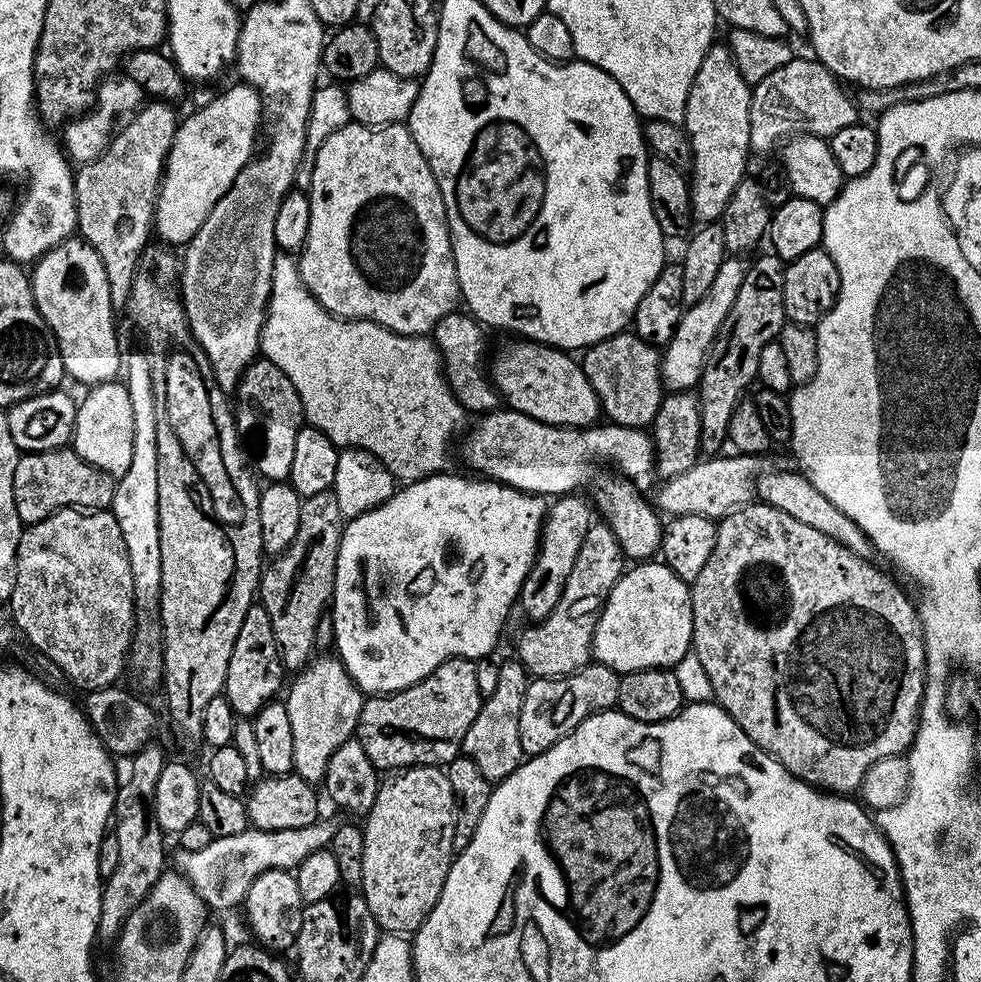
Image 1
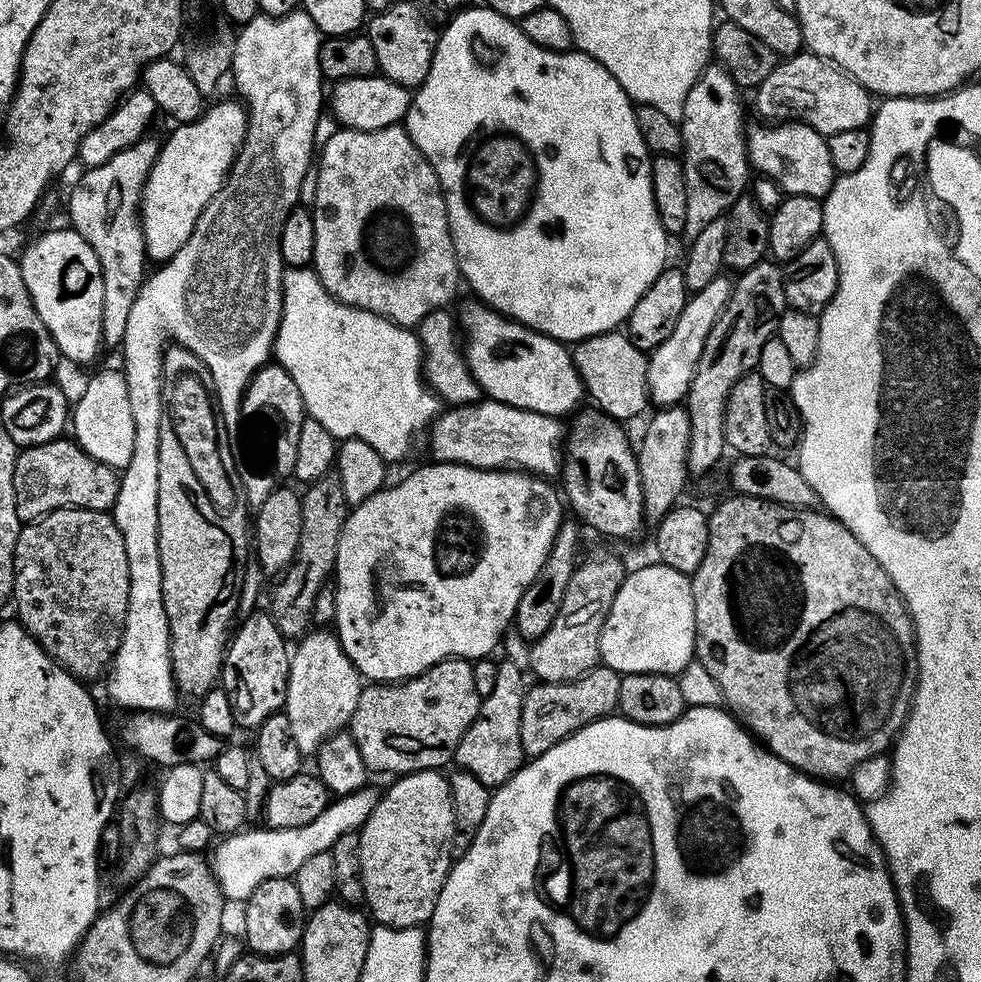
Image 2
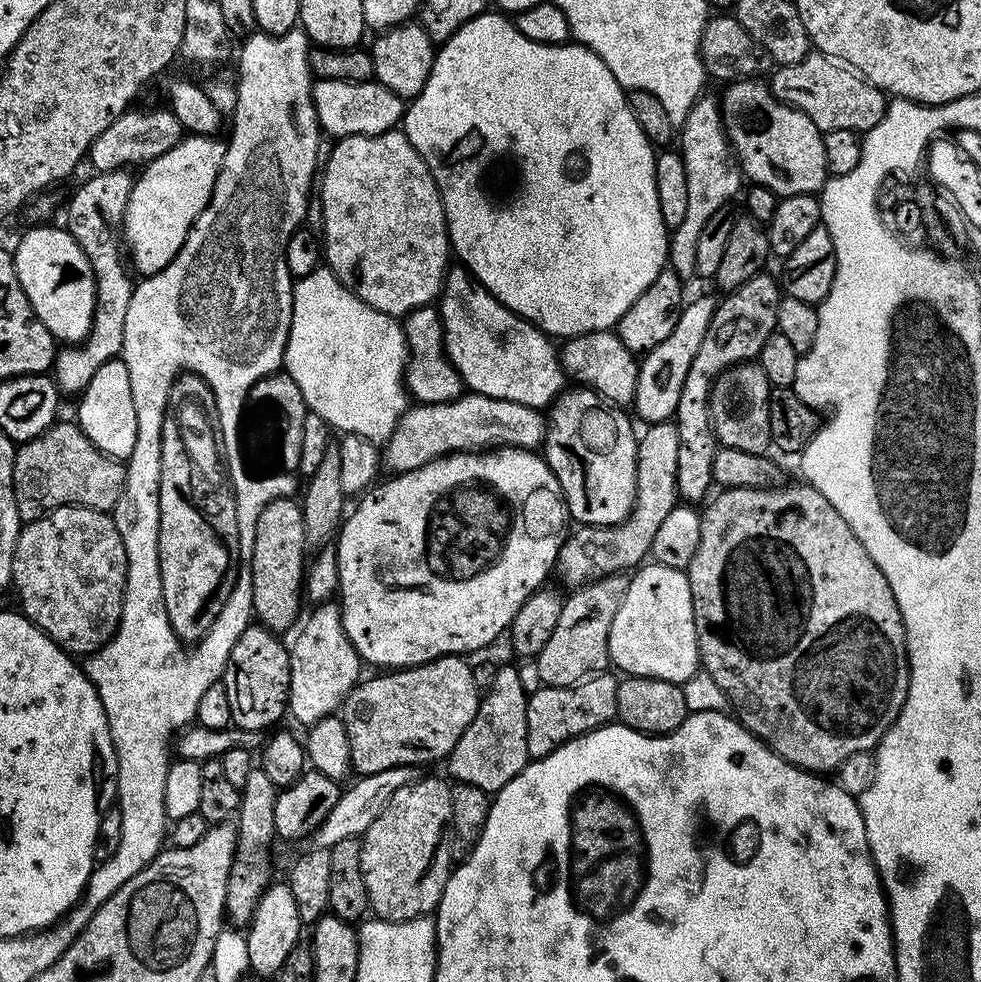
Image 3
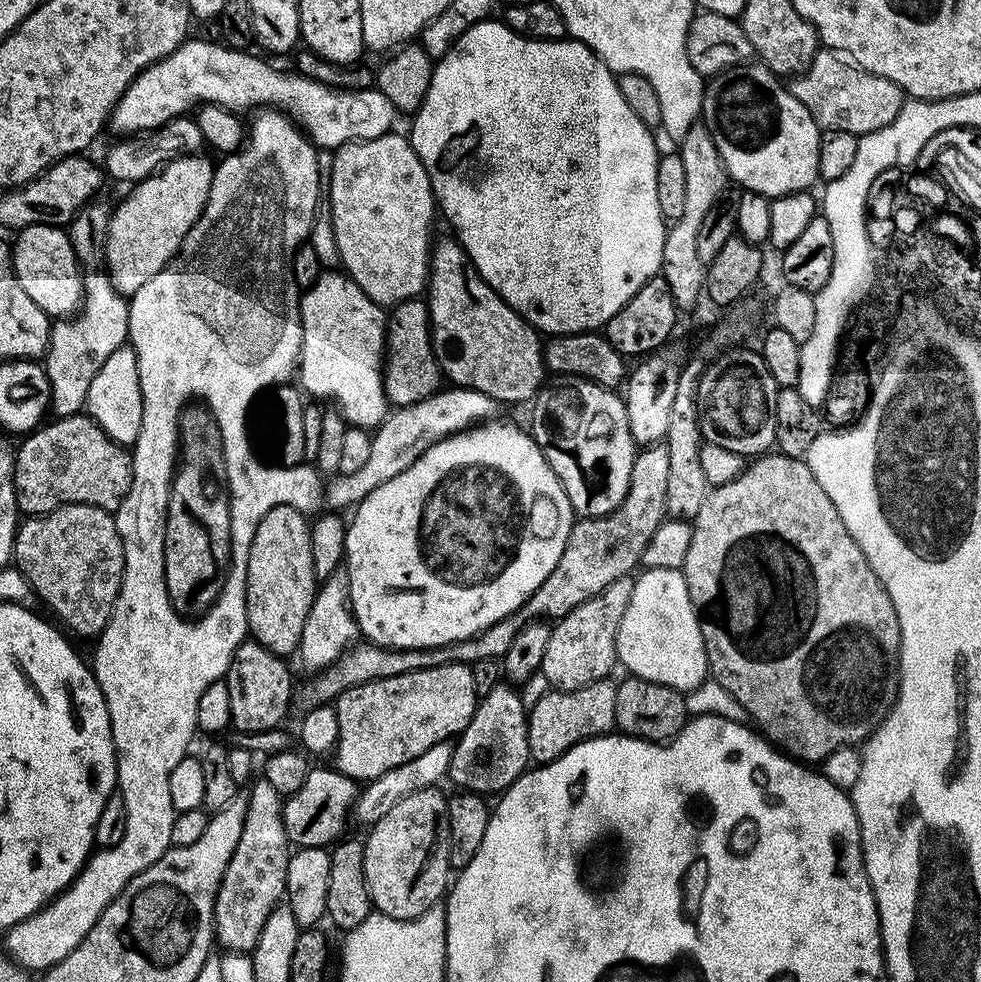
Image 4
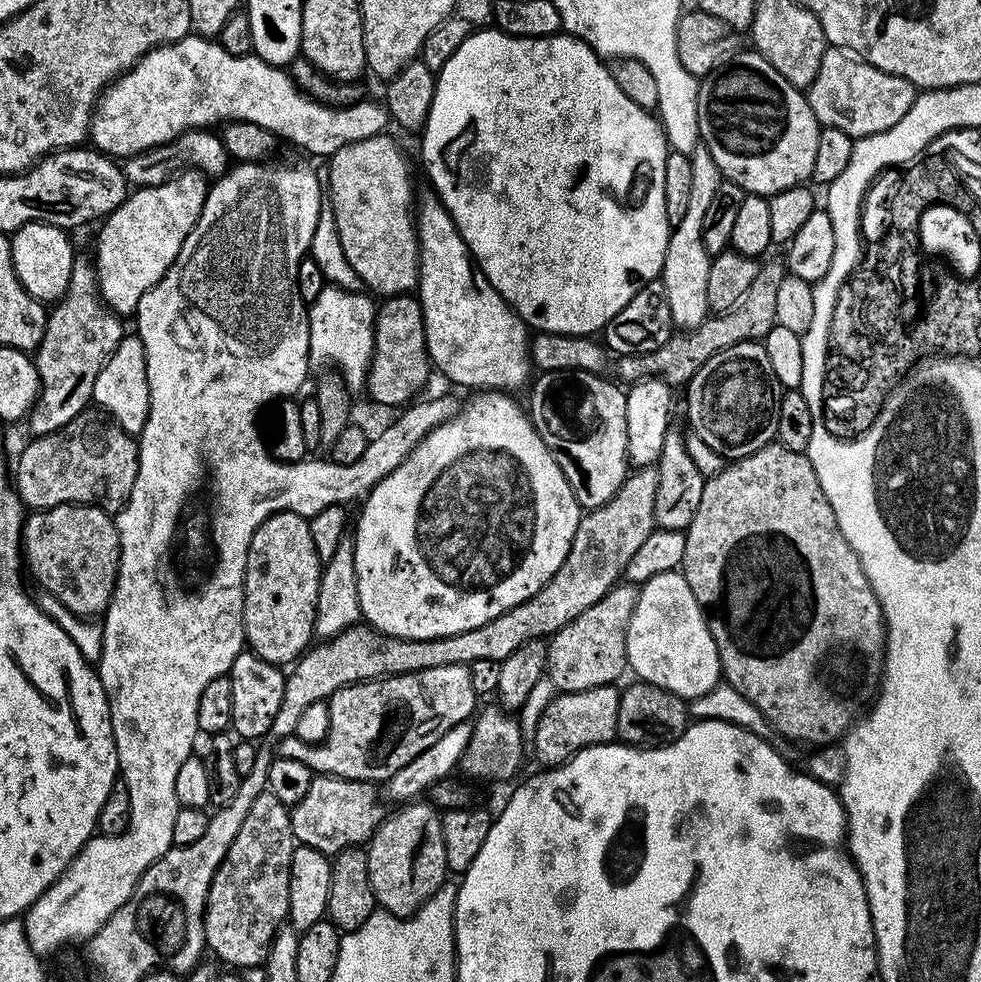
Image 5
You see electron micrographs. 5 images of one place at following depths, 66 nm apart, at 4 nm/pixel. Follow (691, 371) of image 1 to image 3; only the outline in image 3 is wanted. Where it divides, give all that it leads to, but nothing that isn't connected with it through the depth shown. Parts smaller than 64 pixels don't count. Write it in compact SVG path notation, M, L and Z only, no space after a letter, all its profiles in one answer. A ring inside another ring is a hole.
M700 296L697 300L689 299L680 311L678 326L674 326L666 342L643 353L638 370L634 409L644 422L657 424L675 417L678 398L682 394L682 382L686 382L686 373L690 370L690 362L694 362L694 354L698 354L698 346L702 346L702 338L706 338L706 330L716 312L716 306L717 301L708 296Z

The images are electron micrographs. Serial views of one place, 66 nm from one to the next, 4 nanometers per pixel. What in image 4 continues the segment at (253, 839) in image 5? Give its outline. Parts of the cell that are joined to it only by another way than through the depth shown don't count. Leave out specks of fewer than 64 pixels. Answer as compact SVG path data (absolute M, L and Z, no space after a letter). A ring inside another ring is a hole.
M262 778L257 779L247 789L247 793L248 809L246 822L242 826L242 838L238 838L238 846L234 846L234 858L230 858L230 866L226 866L226 874L216 895L214 910L214 936L219 947L221 944L232 952L244 952L244 954L251 953L258 942L258 934L262 934L262 926L266 926L266 918L270 918L272 911L281 907L285 899L286 866L290 855L290 841L284 825L285 797L280 796L278 790L274 790L274 786L270 786L270 782Z

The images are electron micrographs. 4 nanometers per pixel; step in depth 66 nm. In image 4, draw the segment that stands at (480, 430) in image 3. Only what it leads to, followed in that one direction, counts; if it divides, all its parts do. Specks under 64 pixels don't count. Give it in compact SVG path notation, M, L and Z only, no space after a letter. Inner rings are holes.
M448 386L448 389L433 392L430 398L422 402L414 402L405 408L389 411L380 427L375 429L370 446L370 458L362 466L362 470L354 470L354 474L337 475L329 479L328 504L329 509L351 509L360 504L382 482L390 482L390 478L398 478L406 466L414 466L414 462L423 452L430 452L440 440L465 432L467 428L477 427L495 417L498 409L497 401L491 400L473 388Z

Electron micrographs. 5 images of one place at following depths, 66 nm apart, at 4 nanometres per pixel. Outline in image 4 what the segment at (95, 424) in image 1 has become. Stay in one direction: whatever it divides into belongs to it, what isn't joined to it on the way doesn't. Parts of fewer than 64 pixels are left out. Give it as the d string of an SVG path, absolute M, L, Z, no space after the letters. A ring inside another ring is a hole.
M131 346L114 350L114 354L102 362L102 370L98 370L94 382L90 382L86 412L114 443L125 446L136 443L138 430L142 430L142 386L138 378L138 358Z

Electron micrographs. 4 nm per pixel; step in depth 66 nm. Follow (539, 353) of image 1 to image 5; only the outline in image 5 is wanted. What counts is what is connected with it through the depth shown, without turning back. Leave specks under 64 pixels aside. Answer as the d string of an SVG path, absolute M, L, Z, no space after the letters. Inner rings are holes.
M428 190L424 197L417 199L414 204L414 219L416 222L416 241L420 247L420 279L418 281L418 299L422 306L422 318L424 319L424 333L426 334L426 346L428 347L428 359L431 367L436 368L448 380L453 380L456 384L461 384L464 388L472 388L471 390L491 390L494 392L503 392L505 394L515 393L515 388L520 388L529 383L530 375L528 371L533 371L534 365L528 358L528 342L530 339L530 329L519 316L516 311L509 306L502 298L502 294L498 294L498 290L494 290L494 286L490 286L490 282L485 276L480 275L472 255L468 253L466 242L462 242L462 234L458 234L458 226L454 226L454 218L450 218L450 214L446 210L446 206L440 201L435 191Z

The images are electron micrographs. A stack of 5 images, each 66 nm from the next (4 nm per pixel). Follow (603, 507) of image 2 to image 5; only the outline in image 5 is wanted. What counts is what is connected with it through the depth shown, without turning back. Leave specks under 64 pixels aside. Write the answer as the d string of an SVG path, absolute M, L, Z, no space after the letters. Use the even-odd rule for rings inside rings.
M558 370L540 372L537 377L537 380L535 377L531 381L532 393L528 396L528 404L526 403L532 425L536 427L536 433L542 438L542 442L546 442L549 450L554 452L554 462L558 462L562 474L566 474L566 482L570 482L570 490L581 509L601 508L606 502L610 502L610 498L614 498L614 494L618 494L630 471L625 389L611 379L603 380L605 377L595 372Z

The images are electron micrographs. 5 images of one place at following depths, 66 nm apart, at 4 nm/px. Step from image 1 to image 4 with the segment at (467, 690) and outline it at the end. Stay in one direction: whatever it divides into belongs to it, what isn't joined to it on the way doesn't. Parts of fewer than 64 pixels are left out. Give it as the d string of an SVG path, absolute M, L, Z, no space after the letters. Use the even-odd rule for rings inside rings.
M466 664L434 666L430 670L418 670L410 674L398 674L394 678L382 678L374 682L359 684L353 688L346 688L344 693L334 701L334 707L338 714L338 742L336 743L334 753L334 767L336 771L341 772L343 776L349 776L357 782L367 782L378 778L382 774L386 774L386 770L394 770L394 766L402 766L402 762L410 762L410 758L418 758L422 754L426 754L426 750L430 750L430 746L434 746L443 740L451 741L453 738L459 736L460 732L468 725L470 718L474 714L477 699L472 669Z

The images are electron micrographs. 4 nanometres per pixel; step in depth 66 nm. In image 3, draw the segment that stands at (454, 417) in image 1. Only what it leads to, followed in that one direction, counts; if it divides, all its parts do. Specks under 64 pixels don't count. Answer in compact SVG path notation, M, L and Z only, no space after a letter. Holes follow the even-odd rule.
M321 266L313 270L310 274L299 277L293 283L292 297L294 306L292 307L292 321L290 322L290 334L288 335L288 345L284 351L283 367L288 376L298 382L298 390L302 390L304 403L308 405L309 412L318 414L327 422L329 429L340 434L358 434L367 440L373 440L376 445L383 445L392 437L392 431L396 428L396 423L403 418L404 413L410 407L410 397L407 388L404 387L404 366L408 363L408 343L404 340L404 330L401 321L394 316L382 314L382 310L374 310L374 306L366 306L362 298L358 298L340 281L333 272L326 266Z

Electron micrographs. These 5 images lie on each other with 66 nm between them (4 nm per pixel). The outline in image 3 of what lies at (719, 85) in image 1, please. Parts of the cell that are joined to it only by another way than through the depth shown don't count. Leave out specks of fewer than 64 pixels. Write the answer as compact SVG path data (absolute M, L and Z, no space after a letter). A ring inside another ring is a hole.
M701 95L694 102L690 114L686 114L683 124L678 128L678 151L686 166L686 218L682 226L671 229L668 241L668 259L671 271L681 278L691 277L696 271L694 254L698 251L698 237L706 222L714 215L714 210L725 207L736 196L740 188L742 173L728 136L724 133L724 119L720 117L720 102L714 95Z

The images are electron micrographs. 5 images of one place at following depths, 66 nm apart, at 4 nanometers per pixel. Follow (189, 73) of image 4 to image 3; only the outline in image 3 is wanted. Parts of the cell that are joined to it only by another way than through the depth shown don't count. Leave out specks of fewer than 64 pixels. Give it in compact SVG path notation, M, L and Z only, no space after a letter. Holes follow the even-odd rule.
M375 79L354 82L353 80L316 80L312 86L312 101L320 127L329 137L377 136L391 132L403 121L405 101L394 90L377 84Z

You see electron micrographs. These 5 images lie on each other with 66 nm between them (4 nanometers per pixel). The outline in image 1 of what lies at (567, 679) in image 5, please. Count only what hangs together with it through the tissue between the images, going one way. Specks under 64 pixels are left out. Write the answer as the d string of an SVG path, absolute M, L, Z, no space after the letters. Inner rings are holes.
M592 523L586 542L582 542L582 550L578 550L578 558L570 570L570 578L566 578L566 590L562 590L558 606L550 610L545 620L529 623L529 628L516 644L515 655L529 674L536 678L568 676L590 663L593 659L592 639L600 612L625 571L626 557L618 538L614 538L607 524Z

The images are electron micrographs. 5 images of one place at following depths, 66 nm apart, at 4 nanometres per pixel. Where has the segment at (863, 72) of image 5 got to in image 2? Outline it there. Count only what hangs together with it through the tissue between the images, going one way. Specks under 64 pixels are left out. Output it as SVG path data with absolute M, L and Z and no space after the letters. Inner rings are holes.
M807 50L781 59L776 68L770 70L770 78L755 89L754 96L757 110L768 119L765 121L795 118L821 132L825 138L838 134L838 130L867 129L874 115L873 93L867 92L853 76L837 68L831 60Z

